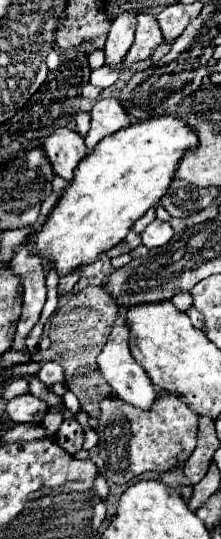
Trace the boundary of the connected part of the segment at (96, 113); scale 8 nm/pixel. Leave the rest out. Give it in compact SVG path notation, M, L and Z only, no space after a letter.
M101 98L93 110L91 110L91 128L85 136L85 144L87 150L93 150L99 140L103 140L105 136L115 134L121 128L127 128L131 122L127 120L125 110L121 110L119 102L115 98Z

